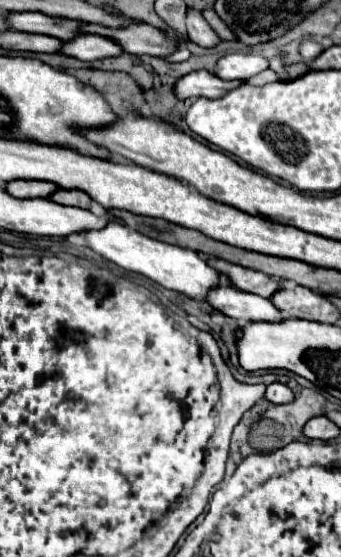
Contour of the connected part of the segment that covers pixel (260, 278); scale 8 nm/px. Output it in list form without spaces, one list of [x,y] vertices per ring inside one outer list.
[[[211,258],[207,262],[209,262],[211,268],[221,272],[223,276],[227,276],[239,290],[245,290],[245,292],[251,292],[251,294],[257,294],[257,296],[263,296],[263,298],[269,298],[275,290],[279,290],[279,284],[273,282],[263,272],[243,268],[243,266],[237,266],[237,264],[229,264],[227,260],[221,260],[221,258]]]

